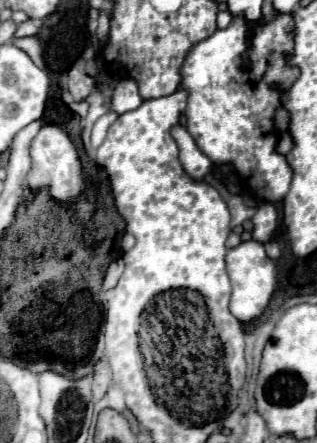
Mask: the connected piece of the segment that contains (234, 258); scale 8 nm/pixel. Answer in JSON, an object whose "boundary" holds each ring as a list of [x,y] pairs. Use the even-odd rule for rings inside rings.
{"boundary":[[[248,240],[230,248],[226,254],[226,270],[232,282],[232,298],[230,298],[230,312],[240,322],[250,322],[258,318],[270,302],[270,296],[276,288],[276,264],[266,256],[264,246],[256,240]]]}

